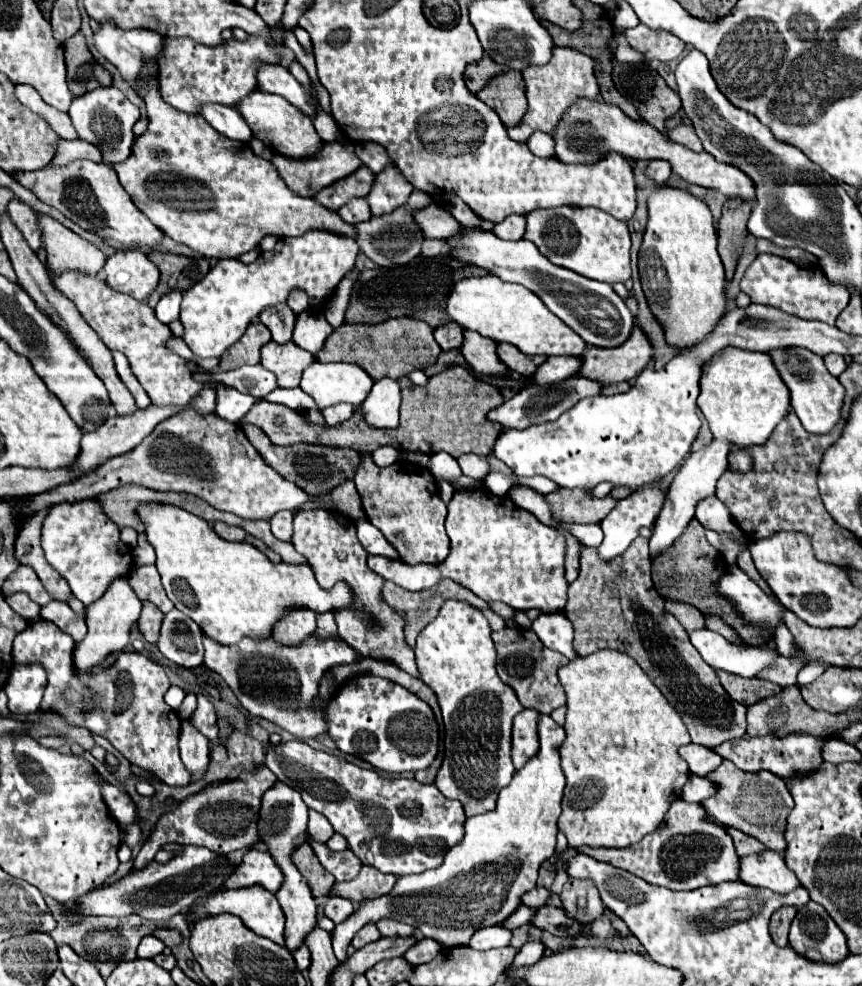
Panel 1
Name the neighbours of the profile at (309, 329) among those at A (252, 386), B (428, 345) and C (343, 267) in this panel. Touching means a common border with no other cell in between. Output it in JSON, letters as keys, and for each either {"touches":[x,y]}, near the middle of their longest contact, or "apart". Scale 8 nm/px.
{"A":"apart","B":{"touches":[324,343]},"C":{"touches":[315,310]}}

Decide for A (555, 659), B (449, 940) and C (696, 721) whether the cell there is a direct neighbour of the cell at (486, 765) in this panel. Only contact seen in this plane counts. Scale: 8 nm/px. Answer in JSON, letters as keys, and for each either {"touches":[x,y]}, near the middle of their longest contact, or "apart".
{"A":{"touches":[500,677]},"B":{"touches":[496,799]},"C":"apart"}

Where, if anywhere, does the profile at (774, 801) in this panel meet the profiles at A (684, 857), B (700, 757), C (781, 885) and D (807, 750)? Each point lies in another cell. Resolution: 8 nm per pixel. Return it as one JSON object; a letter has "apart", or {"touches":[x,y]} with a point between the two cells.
{"A":{"touches":[711,816]},"B":{"touches":[715,768]},"C":{"touches":[775,851]},"D":{"touches":[756,771]}}

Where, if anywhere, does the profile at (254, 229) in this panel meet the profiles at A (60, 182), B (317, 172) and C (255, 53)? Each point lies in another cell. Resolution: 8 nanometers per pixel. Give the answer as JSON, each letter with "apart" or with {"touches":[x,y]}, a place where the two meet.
{"A":{"touches":[134,202]},"B":{"touches":[286,183]},"C":{"touches":[168,102]}}

